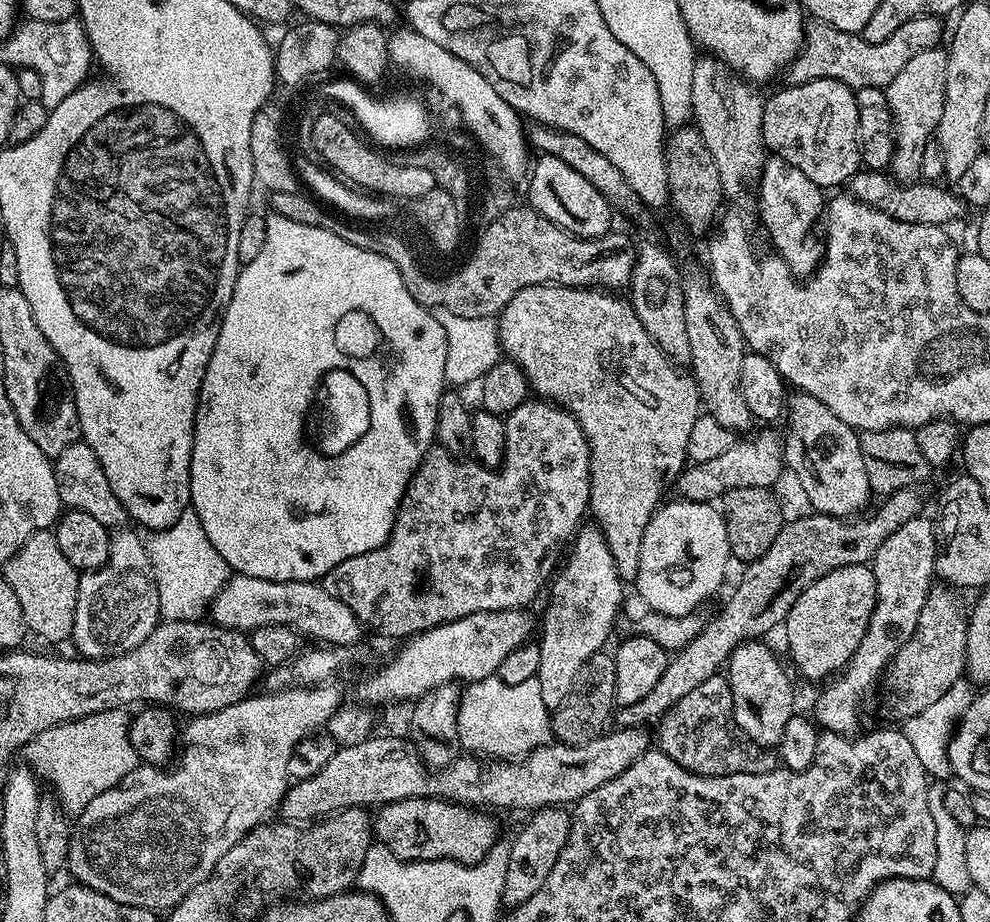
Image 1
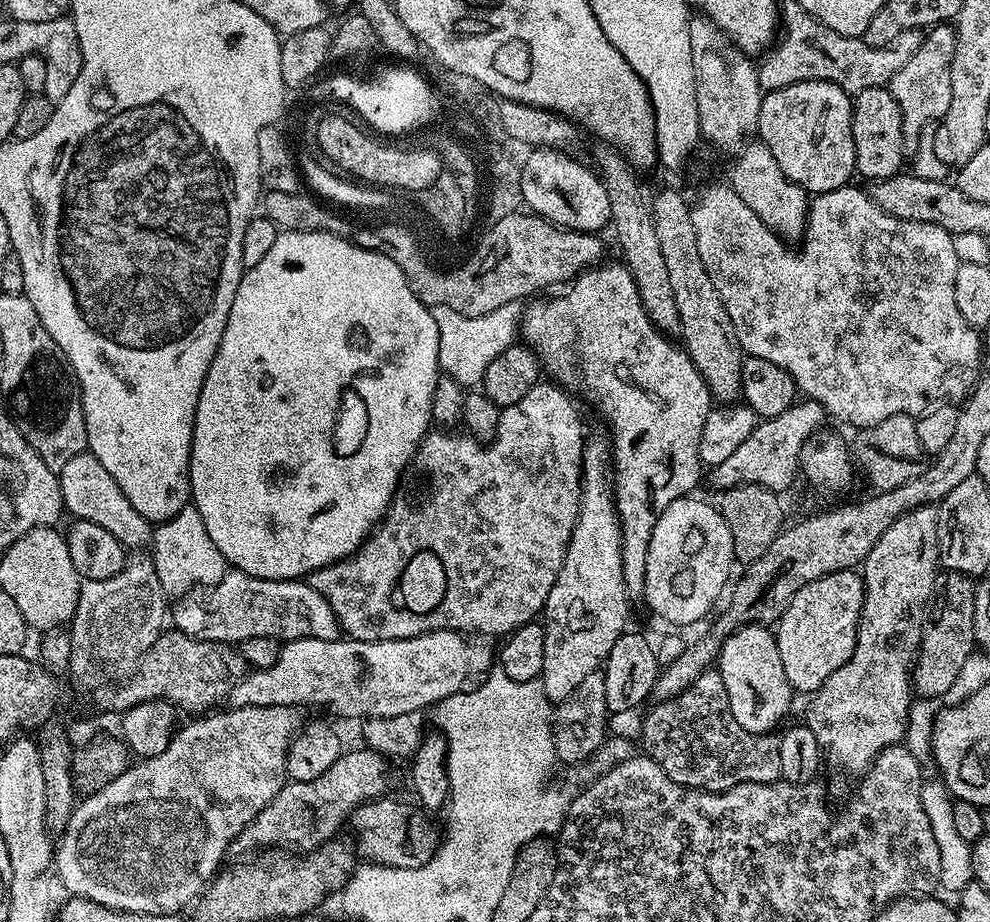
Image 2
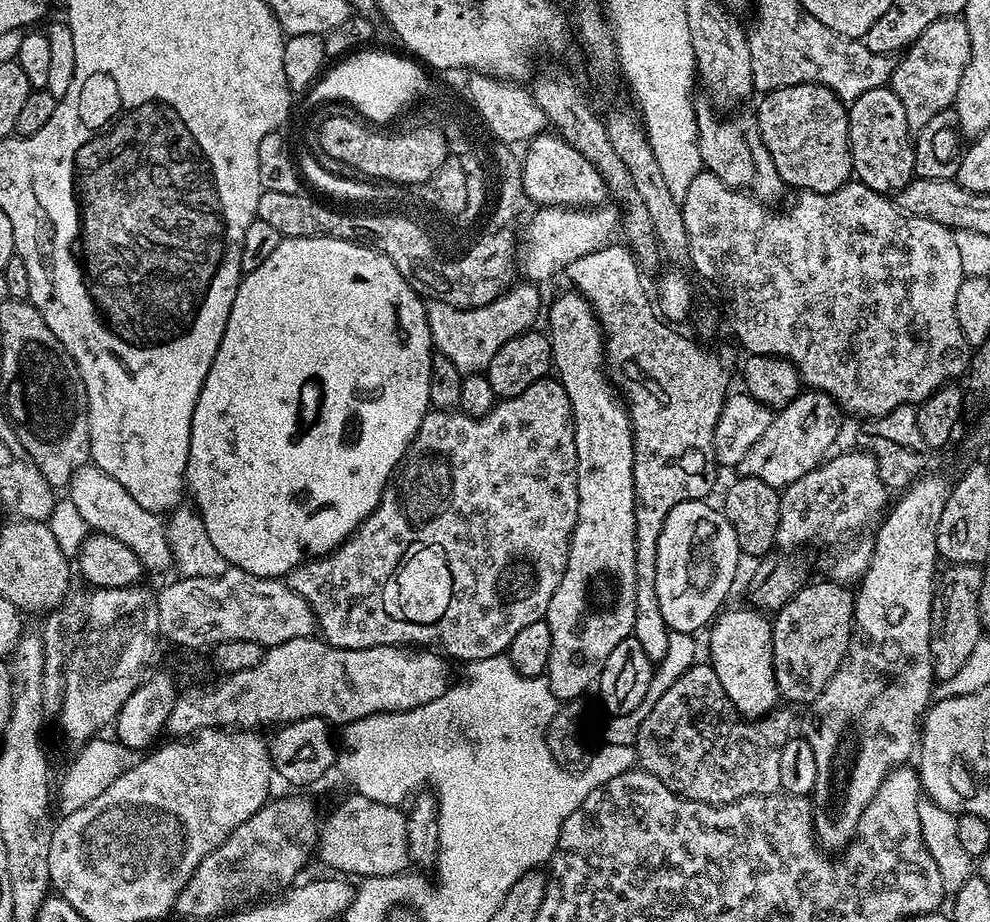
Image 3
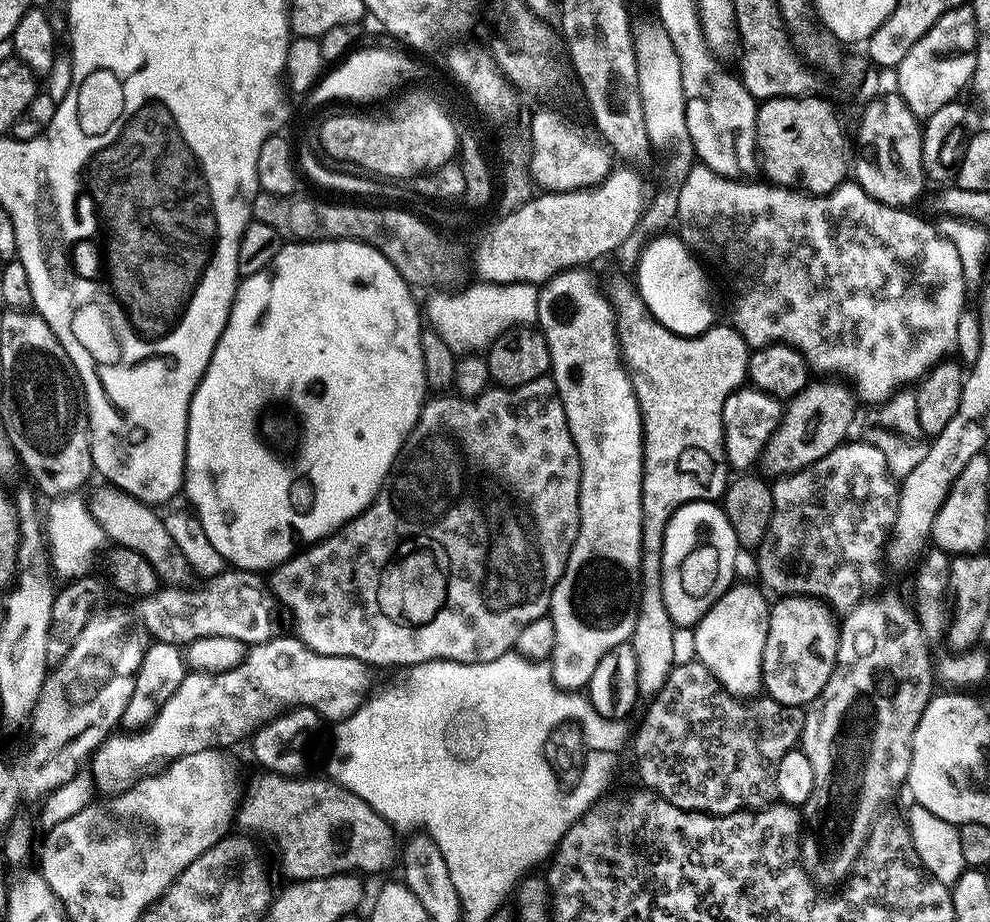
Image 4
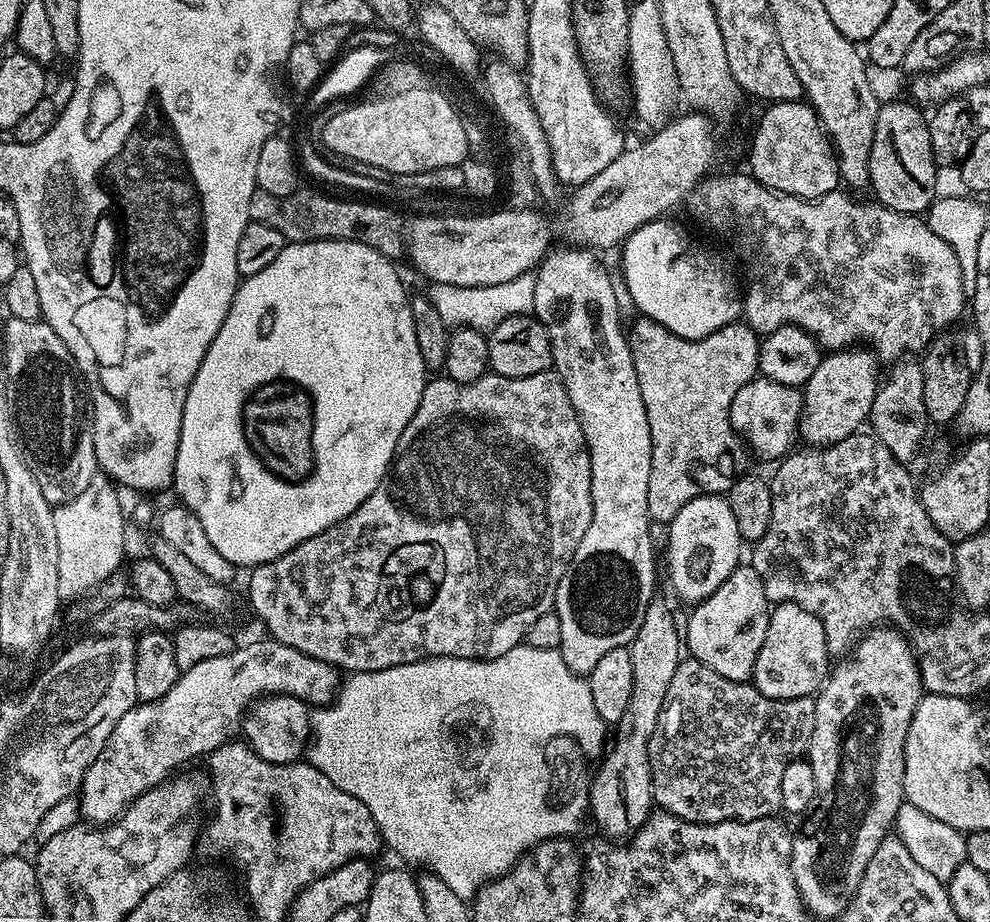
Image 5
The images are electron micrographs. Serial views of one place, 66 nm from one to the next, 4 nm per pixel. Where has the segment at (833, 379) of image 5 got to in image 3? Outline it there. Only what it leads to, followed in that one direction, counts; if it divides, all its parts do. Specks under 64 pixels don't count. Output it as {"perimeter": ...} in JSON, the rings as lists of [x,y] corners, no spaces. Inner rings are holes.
{"perimeter":[[[801,391],[794,402],[773,415],[770,426],[766,426],[766,434],[746,450],[746,458],[742,458],[738,466],[739,475],[758,478],[777,490],[798,482],[802,474],[814,470],[833,451],[832,443],[840,436],[840,416],[840,405],[825,392]]]}

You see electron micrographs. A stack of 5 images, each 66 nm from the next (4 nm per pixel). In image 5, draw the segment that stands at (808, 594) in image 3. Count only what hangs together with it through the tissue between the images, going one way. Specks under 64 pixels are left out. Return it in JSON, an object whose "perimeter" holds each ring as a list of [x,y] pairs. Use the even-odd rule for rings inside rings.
{"perimeter":[[[778,604],[771,609],[766,638],[758,650],[751,683],[766,698],[793,700],[812,696],[830,672],[830,653],[822,622],[797,604]]]}

